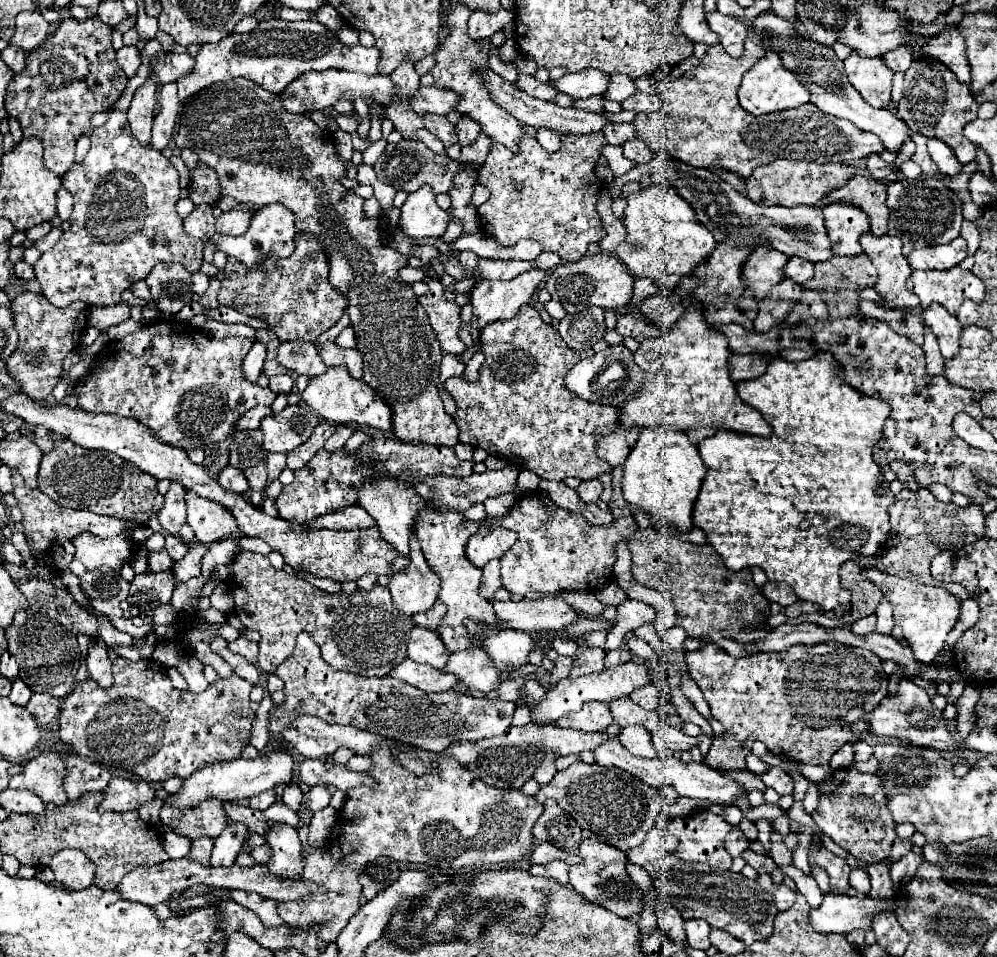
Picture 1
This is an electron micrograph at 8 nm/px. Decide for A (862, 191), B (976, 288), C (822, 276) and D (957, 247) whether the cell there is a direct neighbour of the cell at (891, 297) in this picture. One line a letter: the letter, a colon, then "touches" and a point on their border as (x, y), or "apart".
A: touches (877, 235)
B: touches (910, 290)
C: touches (872, 265)
D: touches (909, 263)

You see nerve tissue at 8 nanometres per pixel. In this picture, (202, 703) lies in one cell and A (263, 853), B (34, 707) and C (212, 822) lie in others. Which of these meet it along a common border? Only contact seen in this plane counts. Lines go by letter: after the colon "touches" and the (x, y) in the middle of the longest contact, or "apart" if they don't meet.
A: apart
B: touches (59, 711)
C: apart

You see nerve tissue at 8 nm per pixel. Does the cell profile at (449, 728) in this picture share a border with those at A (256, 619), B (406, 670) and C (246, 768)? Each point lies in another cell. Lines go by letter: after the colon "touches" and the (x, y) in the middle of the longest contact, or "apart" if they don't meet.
A: touches (324, 659)
B: touches (417, 687)
C: touches (280, 750)

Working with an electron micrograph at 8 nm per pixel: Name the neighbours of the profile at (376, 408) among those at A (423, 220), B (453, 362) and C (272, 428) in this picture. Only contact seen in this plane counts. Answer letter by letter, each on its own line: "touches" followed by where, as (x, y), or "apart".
A: apart
B: apart
C: touches (312, 409)

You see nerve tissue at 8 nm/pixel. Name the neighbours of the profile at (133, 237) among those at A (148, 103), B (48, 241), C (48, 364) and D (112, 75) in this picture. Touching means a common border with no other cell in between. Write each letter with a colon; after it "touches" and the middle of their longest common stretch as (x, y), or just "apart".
A: touches (132, 132)
B: touches (54, 244)
C: touches (65, 305)
D: touches (67, 169)

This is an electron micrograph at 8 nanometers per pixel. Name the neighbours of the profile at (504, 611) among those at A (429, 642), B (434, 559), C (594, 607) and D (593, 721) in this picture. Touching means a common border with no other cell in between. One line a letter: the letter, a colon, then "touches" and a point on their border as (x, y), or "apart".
A: apart
B: touches (496, 616)
C: touches (572, 607)
D: apart

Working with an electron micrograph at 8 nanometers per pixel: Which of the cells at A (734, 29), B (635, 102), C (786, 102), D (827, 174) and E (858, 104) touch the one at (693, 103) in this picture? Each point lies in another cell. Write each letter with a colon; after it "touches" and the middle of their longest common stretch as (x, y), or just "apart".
A: touches (731, 55)
B: touches (652, 111)
C: touches (762, 114)
D: touches (798, 160)
E: touches (849, 121)

